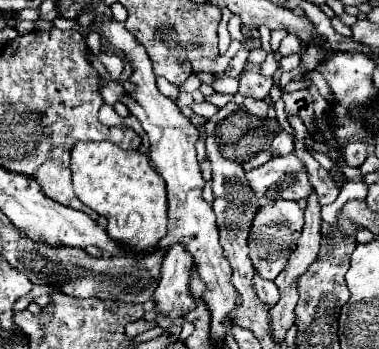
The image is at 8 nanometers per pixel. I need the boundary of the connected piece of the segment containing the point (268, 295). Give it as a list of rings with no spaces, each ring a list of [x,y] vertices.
[[[254,277],[254,287],[258,291],[258,297],[262,299],[262,303],[266,305],[276,305],[278,303],[278,287],[274,285],[274,281],[266,281],[262,277]]]

